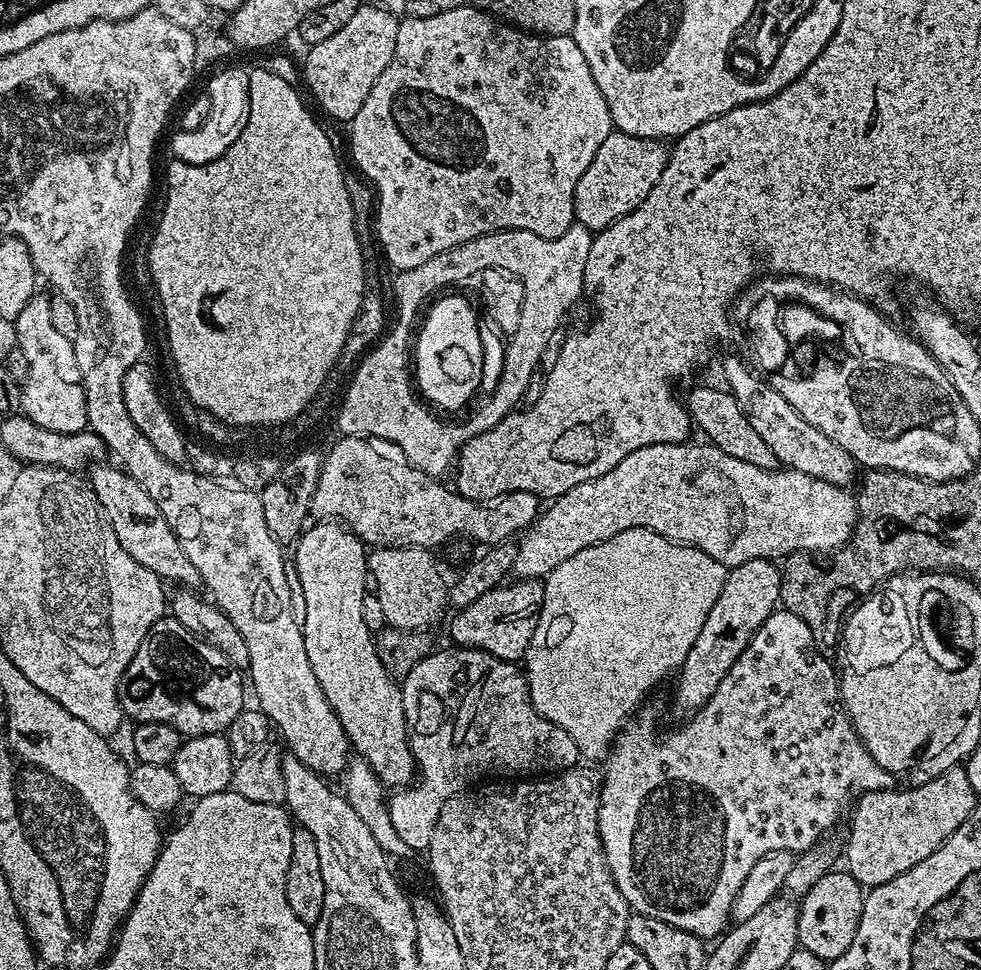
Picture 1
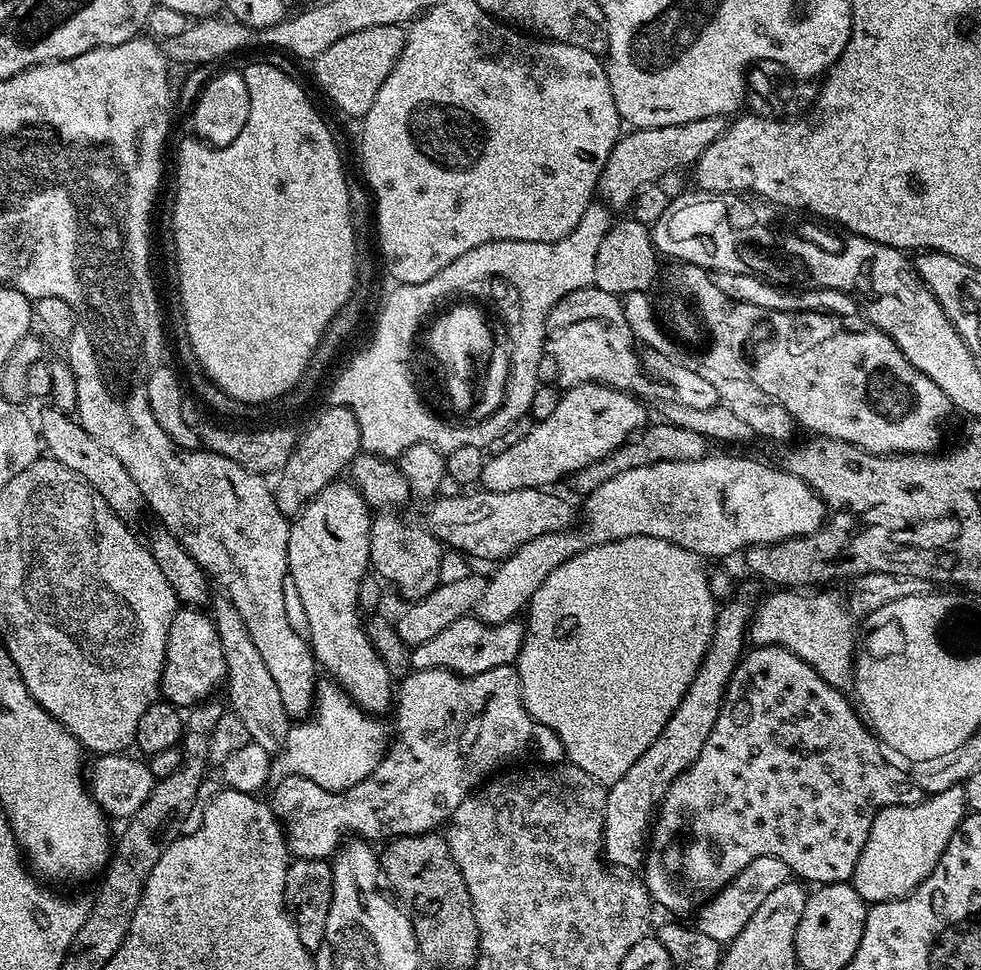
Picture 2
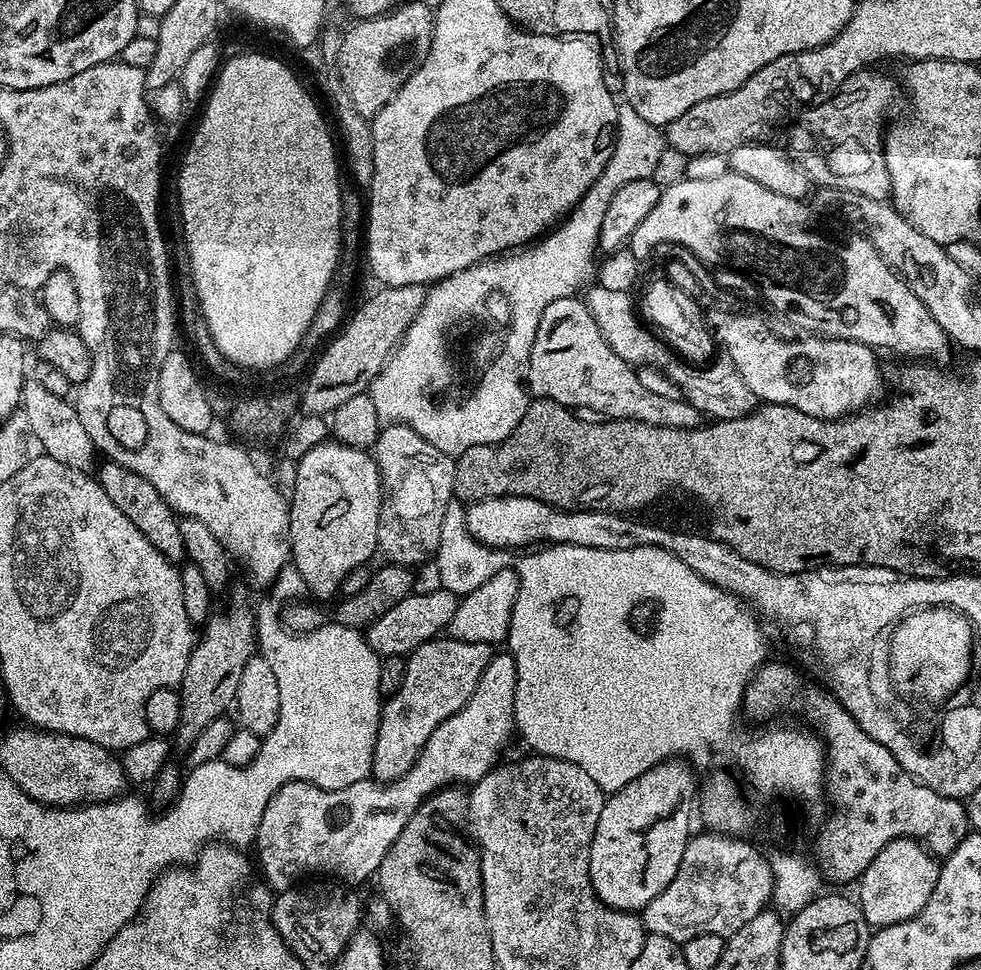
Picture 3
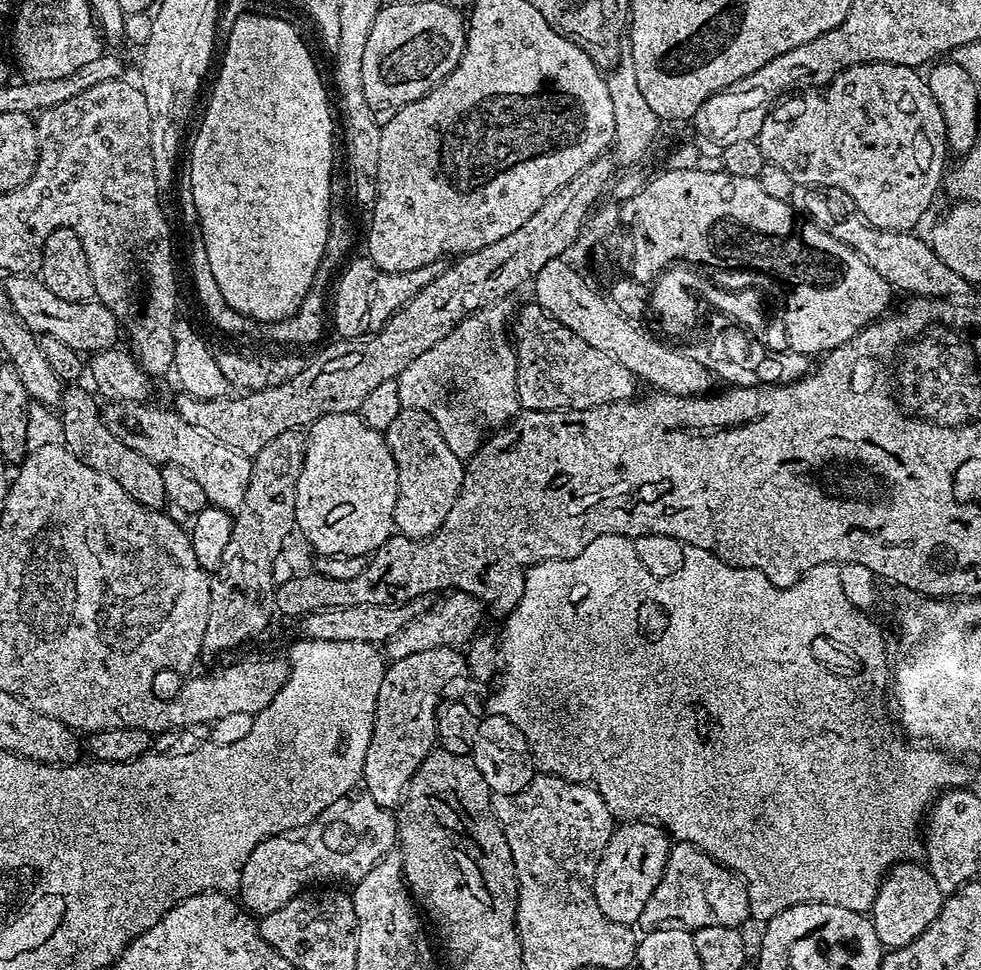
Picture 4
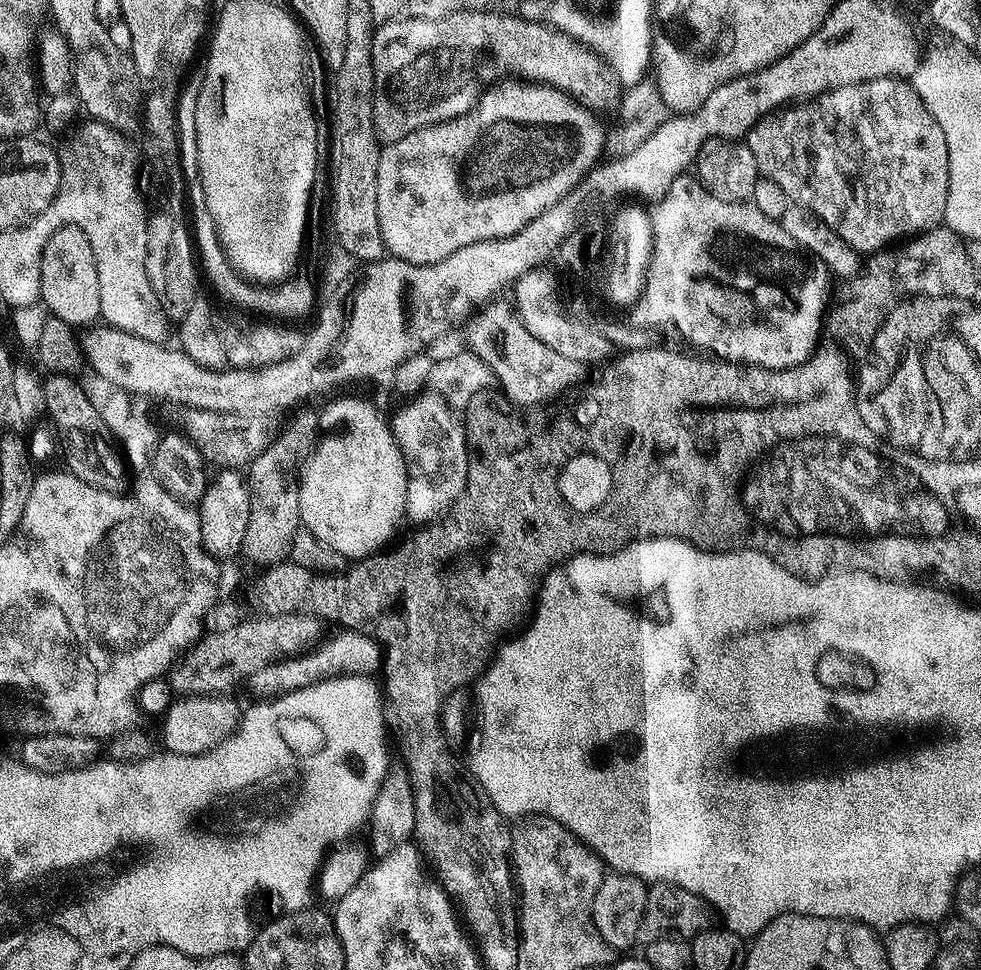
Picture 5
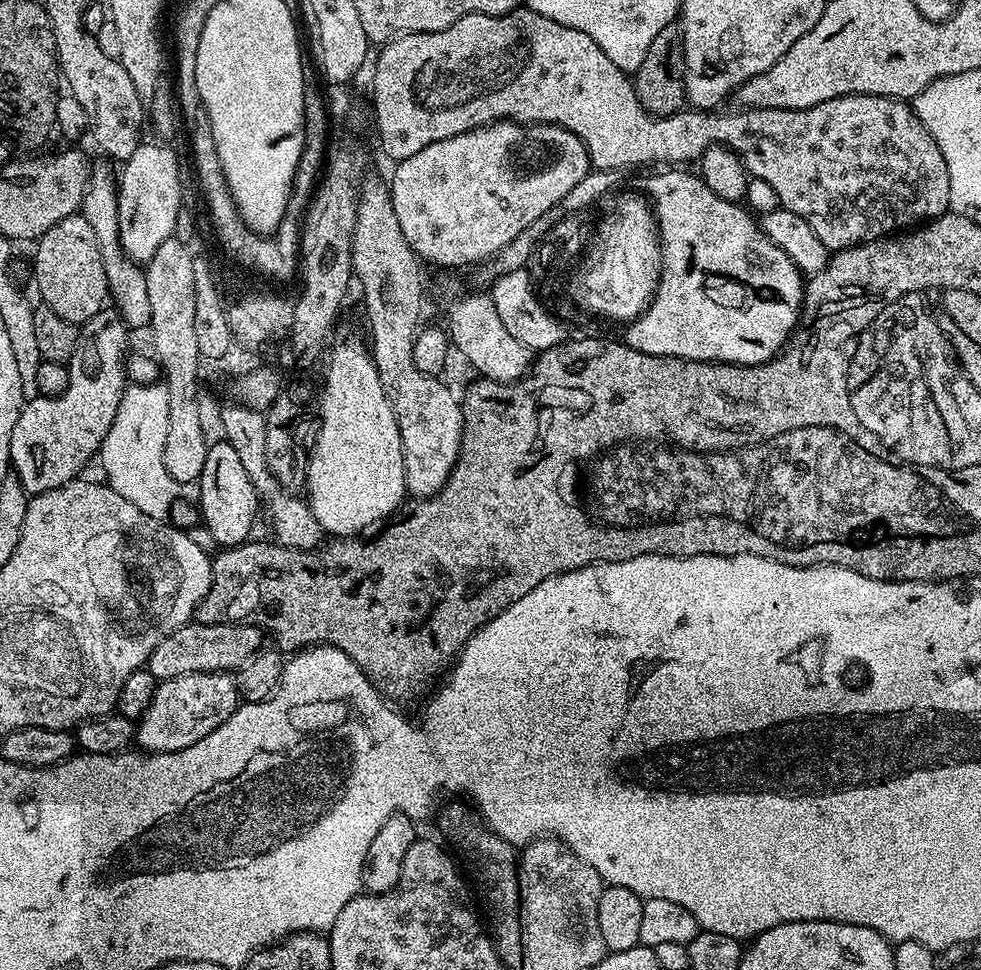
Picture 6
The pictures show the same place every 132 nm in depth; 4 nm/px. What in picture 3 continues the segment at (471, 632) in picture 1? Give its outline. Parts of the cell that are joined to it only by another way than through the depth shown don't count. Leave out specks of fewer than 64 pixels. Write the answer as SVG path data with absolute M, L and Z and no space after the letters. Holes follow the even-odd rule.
M451 638L430 640L410 653L396 693L389 700L387 697L380 709L380 725L372 755L371 775L375 779L391 782L406 775L434 730L466 706L493 655L491 644Z

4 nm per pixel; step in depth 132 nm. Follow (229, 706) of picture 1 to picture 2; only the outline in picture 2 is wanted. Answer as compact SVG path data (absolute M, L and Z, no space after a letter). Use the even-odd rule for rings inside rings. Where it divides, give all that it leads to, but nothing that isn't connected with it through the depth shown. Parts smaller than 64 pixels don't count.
M196 606L177 607L168 631L159 695L181 710L203 704L219 684L221 687L225 683L225 670L222 646L211 615Z

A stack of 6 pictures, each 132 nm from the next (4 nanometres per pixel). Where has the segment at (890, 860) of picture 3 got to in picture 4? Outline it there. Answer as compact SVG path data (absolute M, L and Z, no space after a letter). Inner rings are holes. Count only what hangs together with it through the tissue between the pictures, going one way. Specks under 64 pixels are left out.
M897 862L884 873L884 879L880 881L880 887L876 889L876 897L870 909L870 919L874 926L874 934L878 934L881 945L885 949L904 948L934 918L938 916L944 901L945 893L940 891L938 882L928 873L927 867L920 862Z

